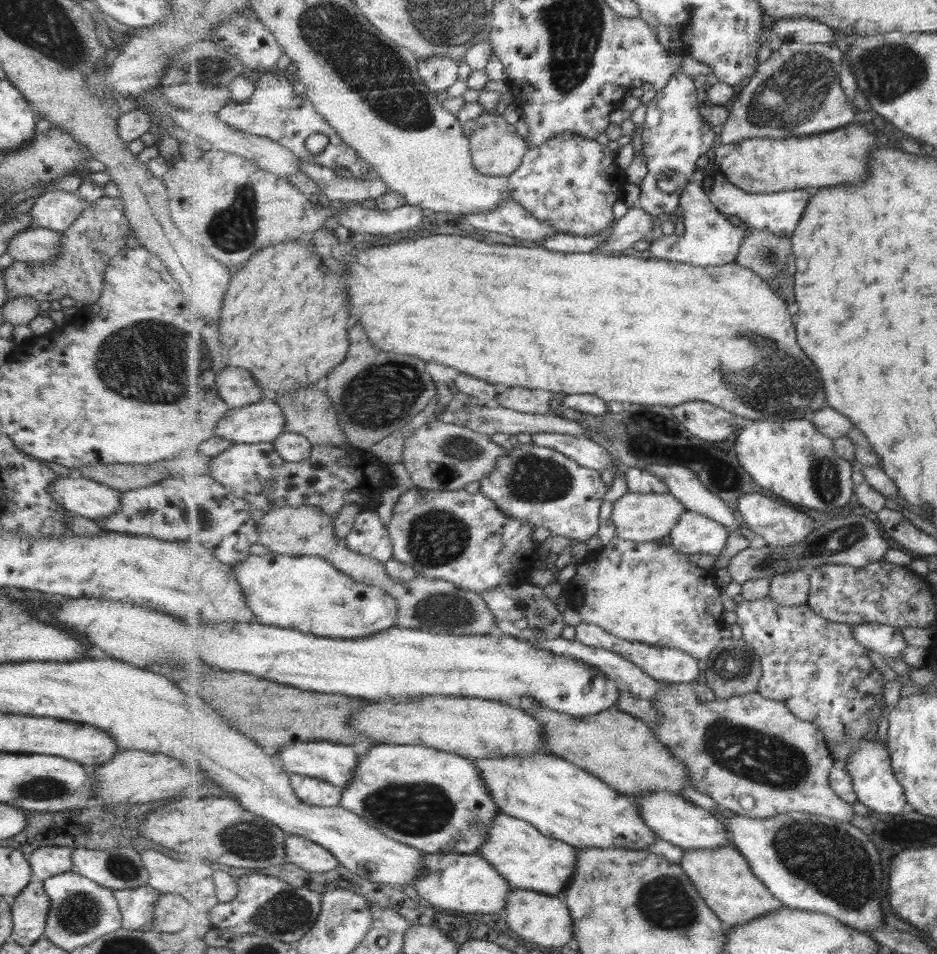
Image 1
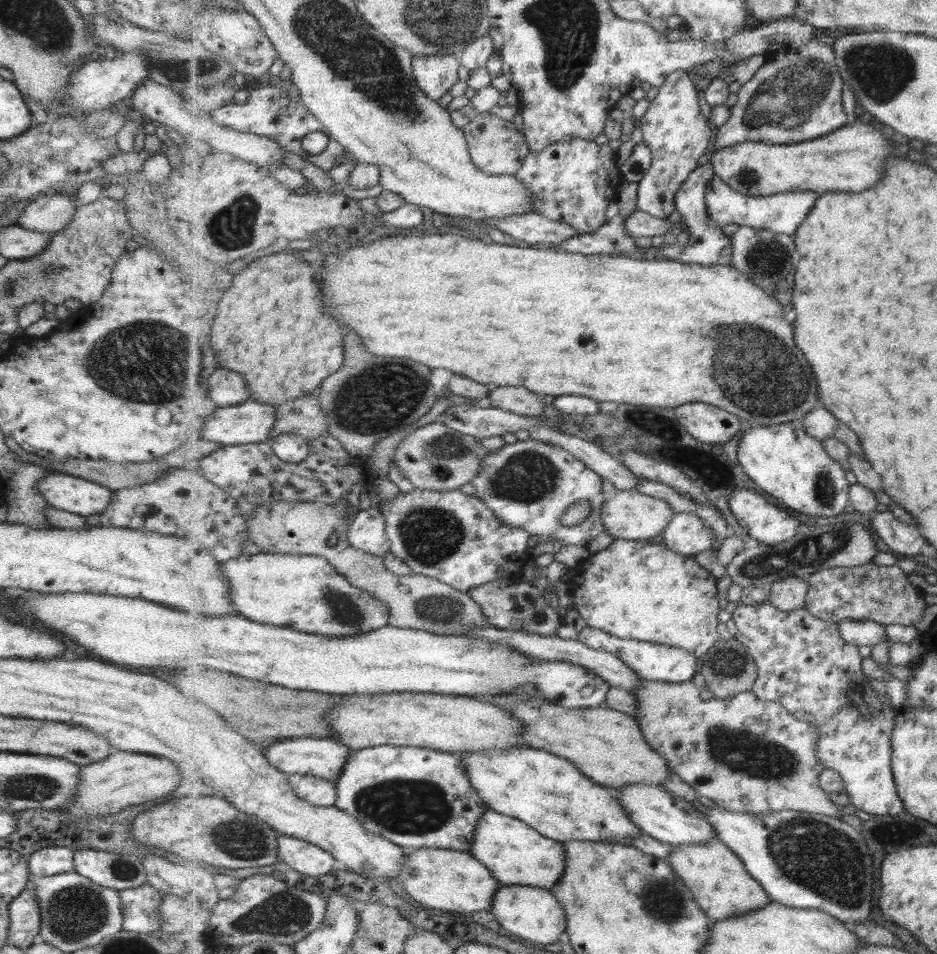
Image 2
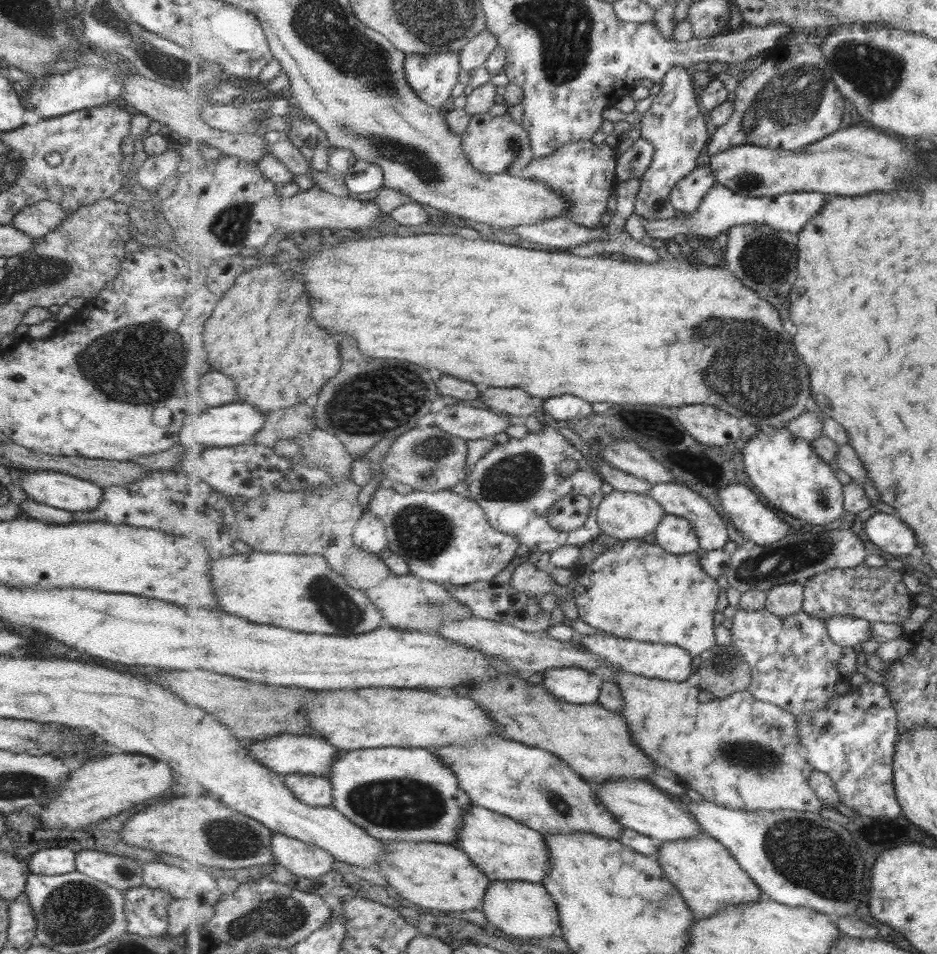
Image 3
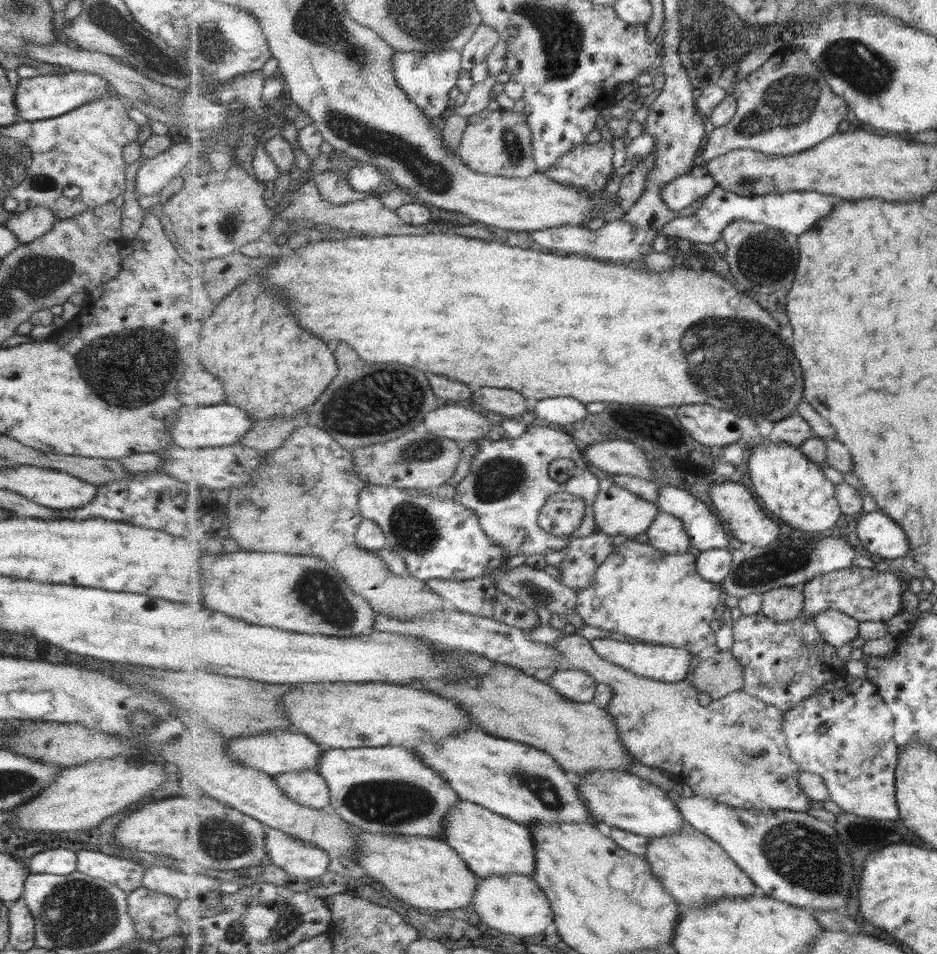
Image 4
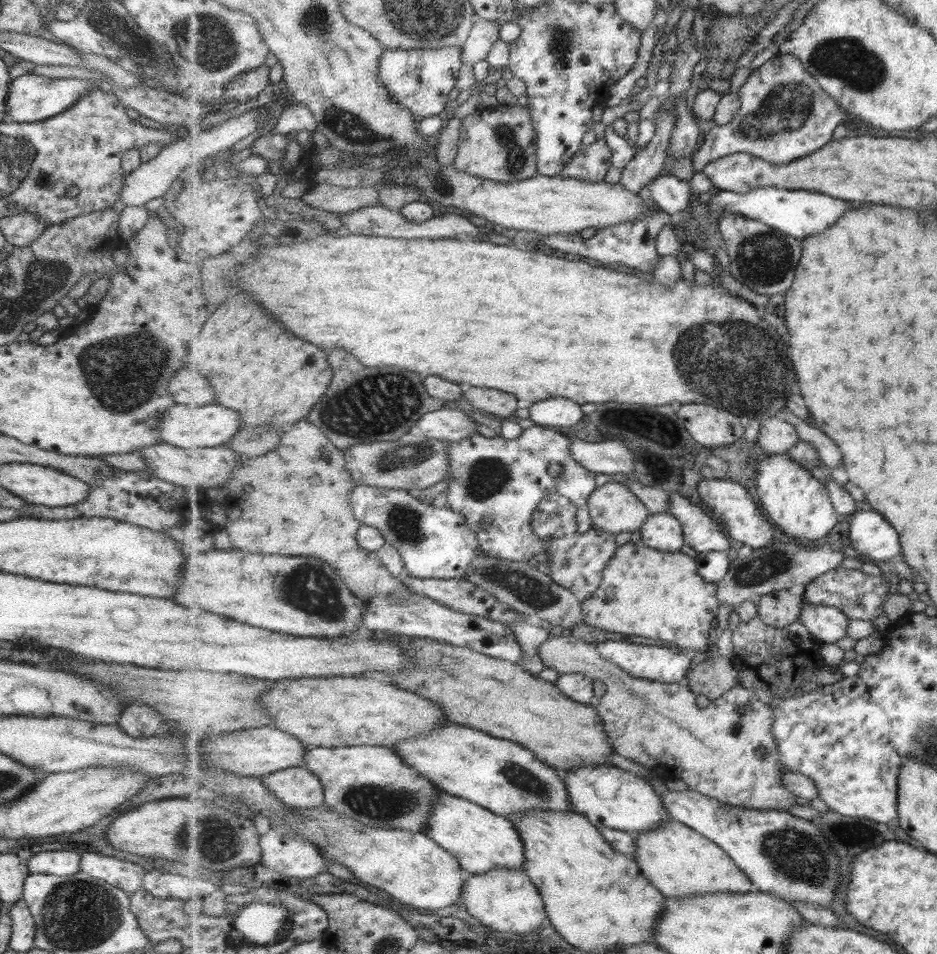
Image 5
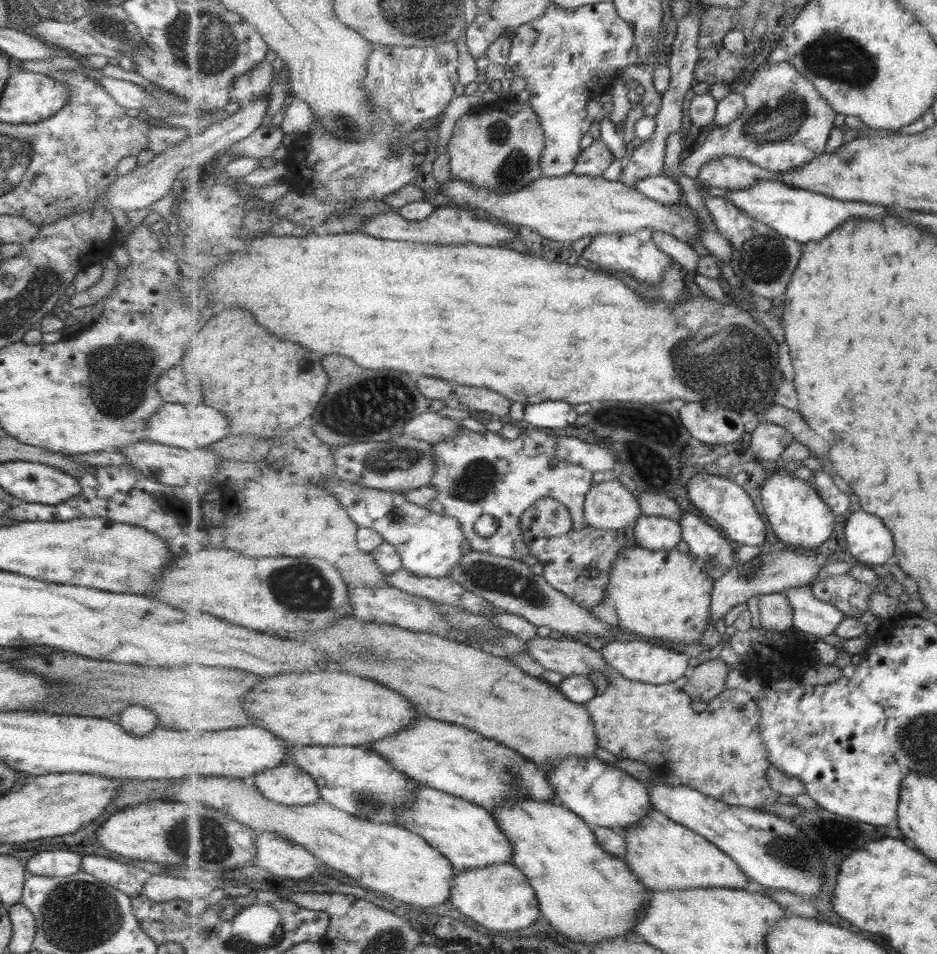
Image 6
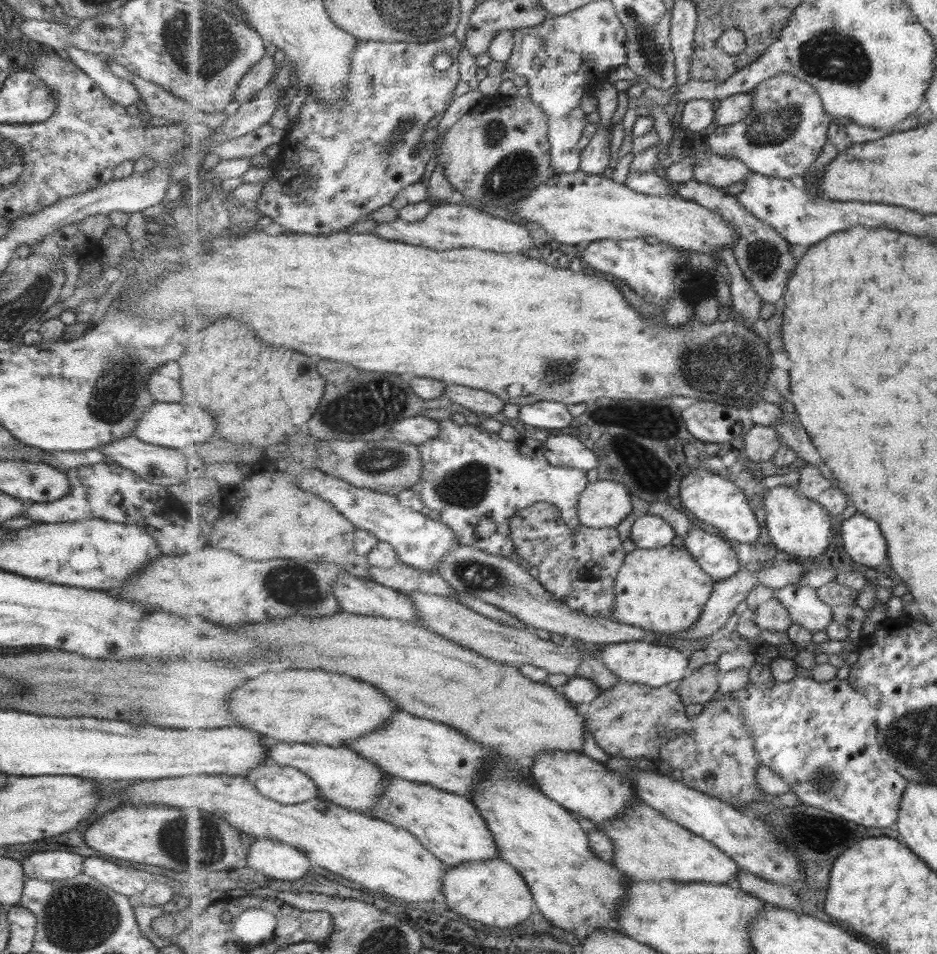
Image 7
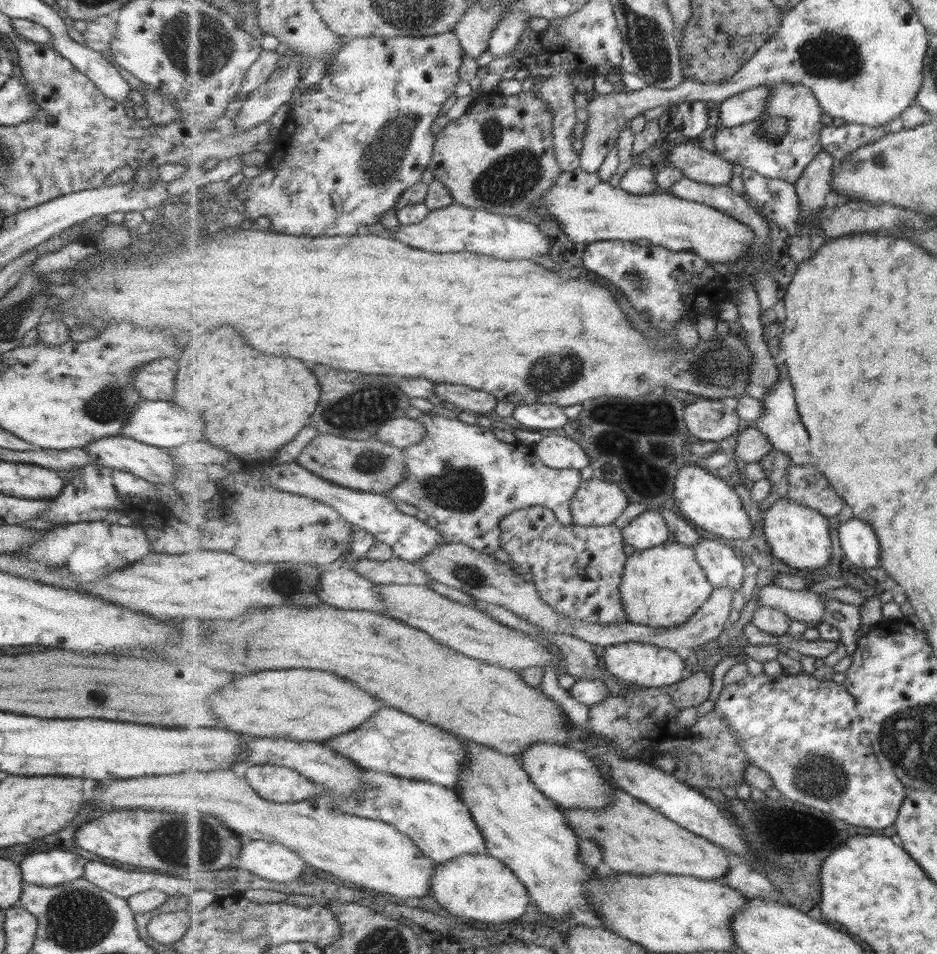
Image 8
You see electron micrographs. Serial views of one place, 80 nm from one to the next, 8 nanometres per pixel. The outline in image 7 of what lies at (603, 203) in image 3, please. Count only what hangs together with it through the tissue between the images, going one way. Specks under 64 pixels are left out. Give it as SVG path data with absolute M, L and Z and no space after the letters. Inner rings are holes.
M601 120L597 125L597 132L590 139L589 145L582 150L580 165L581 171L592 175L598 175L607 170L611 154L610 132L601 125Z

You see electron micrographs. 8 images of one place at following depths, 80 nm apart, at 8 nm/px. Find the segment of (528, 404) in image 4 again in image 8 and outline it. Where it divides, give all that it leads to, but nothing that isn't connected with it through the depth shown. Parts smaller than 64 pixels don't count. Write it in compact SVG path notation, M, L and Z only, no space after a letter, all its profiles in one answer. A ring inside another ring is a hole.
M436 384L434 391L439 399L453 403L461 410L470 410L474 413L493 412L500 401L490 392L461 384Z

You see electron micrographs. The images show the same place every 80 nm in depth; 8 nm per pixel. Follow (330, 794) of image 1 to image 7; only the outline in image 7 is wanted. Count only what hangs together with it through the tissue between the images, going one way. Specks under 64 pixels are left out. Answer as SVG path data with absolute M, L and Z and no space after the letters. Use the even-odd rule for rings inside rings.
M259 765L247 778L261 794L281 803L301 804L321 796L321 789L309 775L293 766Z

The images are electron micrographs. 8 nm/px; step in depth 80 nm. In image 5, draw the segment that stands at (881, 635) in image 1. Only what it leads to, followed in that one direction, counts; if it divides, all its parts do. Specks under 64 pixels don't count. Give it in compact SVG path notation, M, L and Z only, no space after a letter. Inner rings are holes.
M805 596L803 599L802 614L799 619L819 641L833 644L849 636L851 618L843 611L834 606L812 605Z

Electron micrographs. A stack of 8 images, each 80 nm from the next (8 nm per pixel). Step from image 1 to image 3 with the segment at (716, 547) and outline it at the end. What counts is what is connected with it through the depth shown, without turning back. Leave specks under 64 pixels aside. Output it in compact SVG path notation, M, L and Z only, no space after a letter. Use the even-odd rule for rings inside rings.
M667 515L655 533L654 543L671 554L689 554L701 548L699 534L683 516Z

